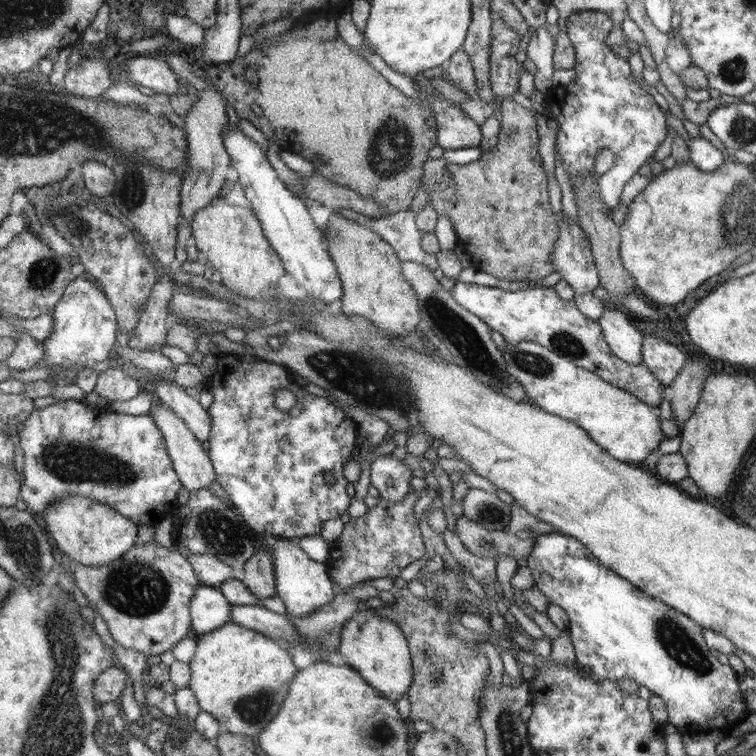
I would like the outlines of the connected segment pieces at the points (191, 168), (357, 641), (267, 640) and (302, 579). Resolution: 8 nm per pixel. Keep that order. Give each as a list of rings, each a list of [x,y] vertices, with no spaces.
[[[217,88],[204,90],[199,94],[191,111],[183,120],[186,139],[188,139],[188,172],[182,179],[182,216],[188,220],[189,227],[193,214],[208,206],[211,200],[220,195],[220,190],[226,180],[234,179],[235,173],[231,168],[230,157],[222,142],[223,130],[231,123],[226,114],[225,99],[218,93]]]
[[[363,601],[342,629],[338,652],[344,657],[345,664],[361,673],[381,696],[395,703],[408,694],[413,684],[413,661],[409,641],[397,624],[375,612],[374,608],[366,607]]]
[[[232,621],[195,637],[197,639],[195,655],[188,663],[192,672],[189,687],[194,691],[201,711],[214,716],[221,726],[222,733],[246,737],[261,734],[280,710],[284,696],[288,694],[290,682],[293,682],[292,676],[296,676],[298,672],[292,661],[292,655],[273,638]]]
[[[274,537],[273,545],[269,550],[275,565],[277,595],[283,600],[287,612],[292,616],[307,618],[336,598],[335,584],[329,575],[329,567],[326,563],[314,560],[300,545],[295,545],[286,538]]]

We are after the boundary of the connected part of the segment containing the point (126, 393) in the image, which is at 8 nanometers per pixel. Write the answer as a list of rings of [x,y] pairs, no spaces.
[[[108,368],[106,372],[98,375],[98,381],[93,391],[107,400],[108,404],[112,402],[130,400],[140,392],[140,382],[124,374],[121,369]]]

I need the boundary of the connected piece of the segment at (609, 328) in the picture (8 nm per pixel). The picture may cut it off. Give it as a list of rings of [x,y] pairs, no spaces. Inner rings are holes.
[[[608,306],[598,324],[612,351],[626,363],[638,365],[643,360],[643,336],[631,318],[630,314]]]

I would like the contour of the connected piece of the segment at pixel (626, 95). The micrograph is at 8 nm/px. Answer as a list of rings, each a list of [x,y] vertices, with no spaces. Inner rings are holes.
[[[598,10],[578,11],[570,16],[567,27],[569,28],[570,41],[573,42],[576,52],[577,65],[573,68],[576,72],[574,82],[564,86],[565,93],[558,108],[548,109],[544,115],[557,122],[557,135],[555,138],[555,150],[560,154],[562,166],[567,174],[577,176],[579,172],[593,171],[598,153],[602,149],[610,149],[616,153],[617,159],[614,166],[597,178],[599,200],[611,210],[618,205],[622,196],[622,188],[626,182],[638,172],[638,166],[644,166],[656,148],[666,138],[666,116],[654,102],[654,98],[641,85],[636,82],[630,71],[630,63],[621,55],[615,54],[612,48],[606,44],[606,38],[612,30],[613,22],[608,14]]]

